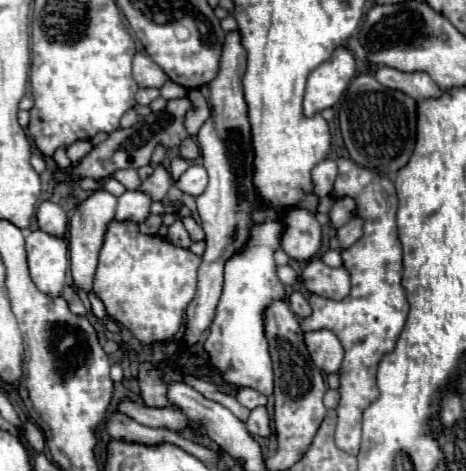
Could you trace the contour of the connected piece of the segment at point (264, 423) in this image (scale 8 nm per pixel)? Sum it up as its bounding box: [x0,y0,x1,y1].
[246,407,270,437]

